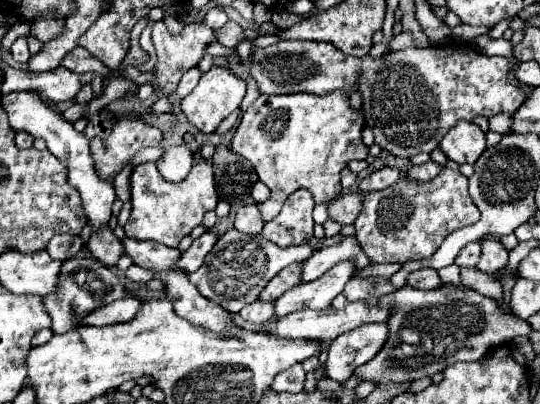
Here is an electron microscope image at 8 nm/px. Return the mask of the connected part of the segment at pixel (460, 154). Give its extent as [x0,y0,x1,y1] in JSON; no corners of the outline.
[440,122,486,164]

